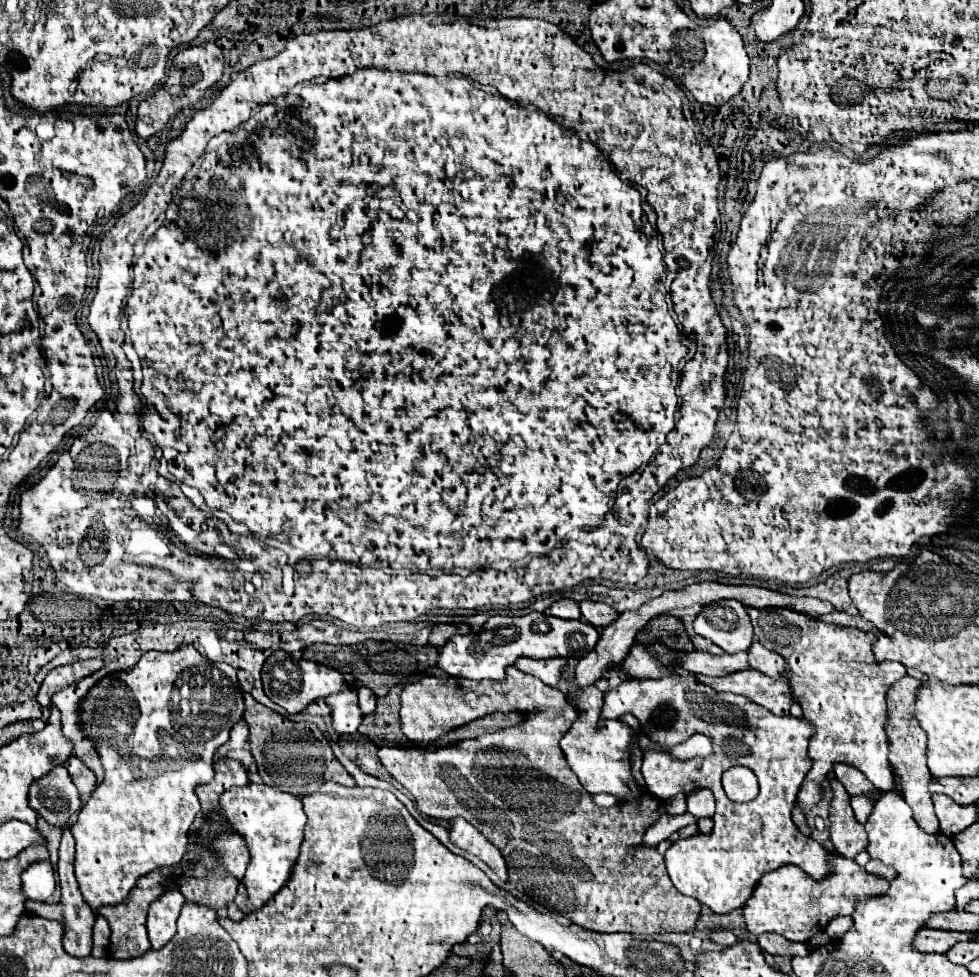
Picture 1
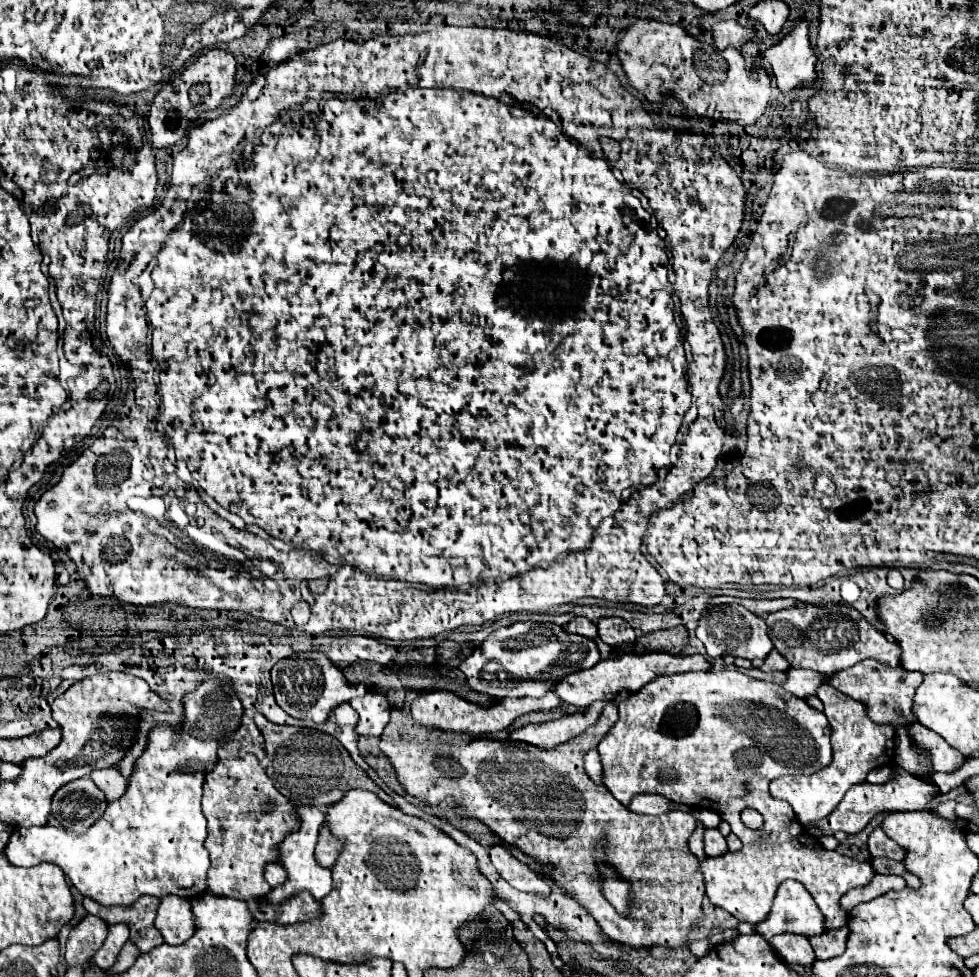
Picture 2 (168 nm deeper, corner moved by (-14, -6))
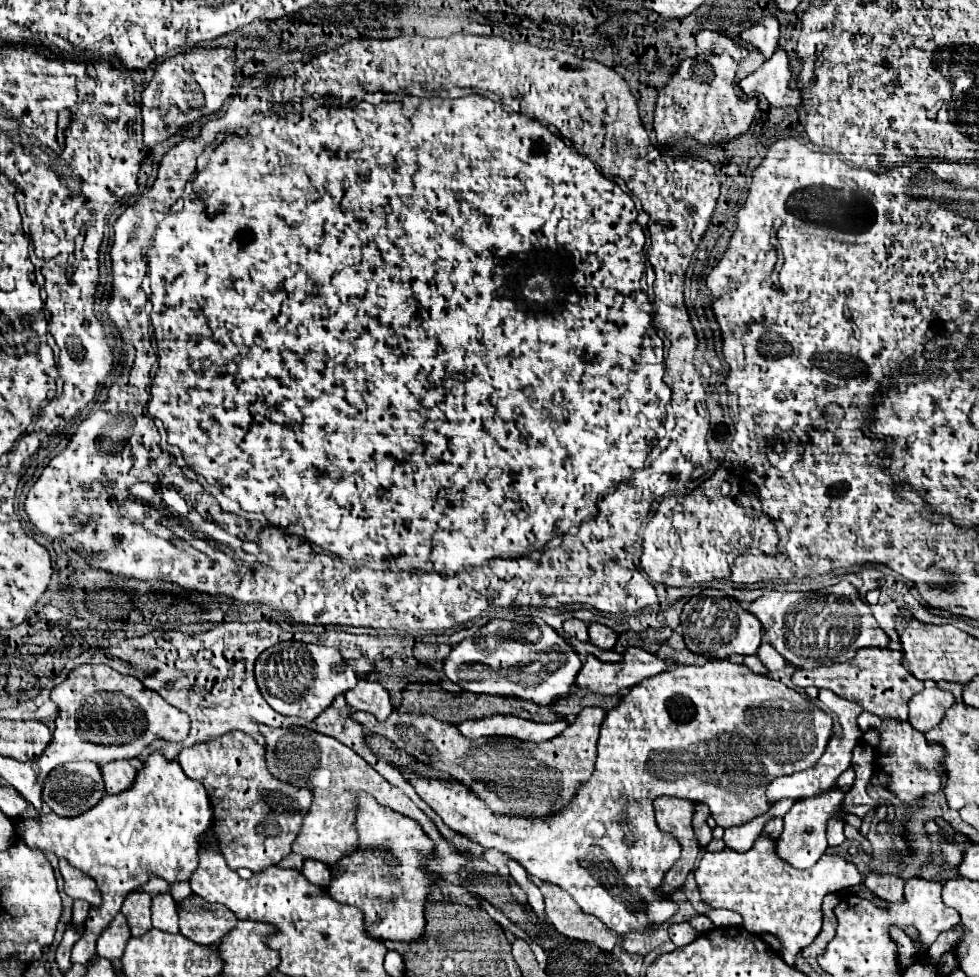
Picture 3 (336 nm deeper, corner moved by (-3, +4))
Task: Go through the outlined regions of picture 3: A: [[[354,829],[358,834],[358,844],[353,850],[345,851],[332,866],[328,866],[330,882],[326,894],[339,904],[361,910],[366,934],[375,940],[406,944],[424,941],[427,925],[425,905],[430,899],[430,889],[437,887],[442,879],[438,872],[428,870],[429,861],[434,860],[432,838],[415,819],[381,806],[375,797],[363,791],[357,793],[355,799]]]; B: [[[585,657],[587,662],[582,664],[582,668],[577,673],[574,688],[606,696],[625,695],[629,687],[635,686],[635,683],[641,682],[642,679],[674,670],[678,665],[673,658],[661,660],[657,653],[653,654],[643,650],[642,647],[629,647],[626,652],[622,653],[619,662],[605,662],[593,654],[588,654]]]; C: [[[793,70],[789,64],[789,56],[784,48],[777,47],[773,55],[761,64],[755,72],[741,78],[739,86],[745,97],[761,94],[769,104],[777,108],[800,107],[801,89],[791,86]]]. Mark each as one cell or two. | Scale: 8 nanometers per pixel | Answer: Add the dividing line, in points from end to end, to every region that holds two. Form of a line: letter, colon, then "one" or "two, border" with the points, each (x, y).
A: one
B: one
C: one

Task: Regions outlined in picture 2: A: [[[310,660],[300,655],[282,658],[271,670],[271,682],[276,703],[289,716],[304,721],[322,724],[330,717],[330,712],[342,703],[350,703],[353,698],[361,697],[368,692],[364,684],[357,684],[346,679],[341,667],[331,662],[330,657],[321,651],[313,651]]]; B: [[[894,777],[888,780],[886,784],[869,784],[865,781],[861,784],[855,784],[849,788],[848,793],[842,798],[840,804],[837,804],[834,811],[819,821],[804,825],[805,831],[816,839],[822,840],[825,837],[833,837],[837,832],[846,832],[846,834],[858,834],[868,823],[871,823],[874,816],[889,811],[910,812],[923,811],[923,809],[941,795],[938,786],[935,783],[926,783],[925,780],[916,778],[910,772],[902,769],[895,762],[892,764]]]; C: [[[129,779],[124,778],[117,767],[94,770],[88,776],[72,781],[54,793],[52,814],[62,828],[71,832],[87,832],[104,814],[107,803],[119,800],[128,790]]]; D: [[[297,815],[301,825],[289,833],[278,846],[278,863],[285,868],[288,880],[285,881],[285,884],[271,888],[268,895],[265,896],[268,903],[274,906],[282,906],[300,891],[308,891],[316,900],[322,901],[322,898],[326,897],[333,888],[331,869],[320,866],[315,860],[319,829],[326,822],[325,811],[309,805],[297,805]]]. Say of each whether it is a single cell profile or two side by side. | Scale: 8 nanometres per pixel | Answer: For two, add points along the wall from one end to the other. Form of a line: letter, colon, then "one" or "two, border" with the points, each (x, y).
A: one
B: one
C: two, border (89, 774), (95, 785), (104, 794), (107, 802)
D: one

